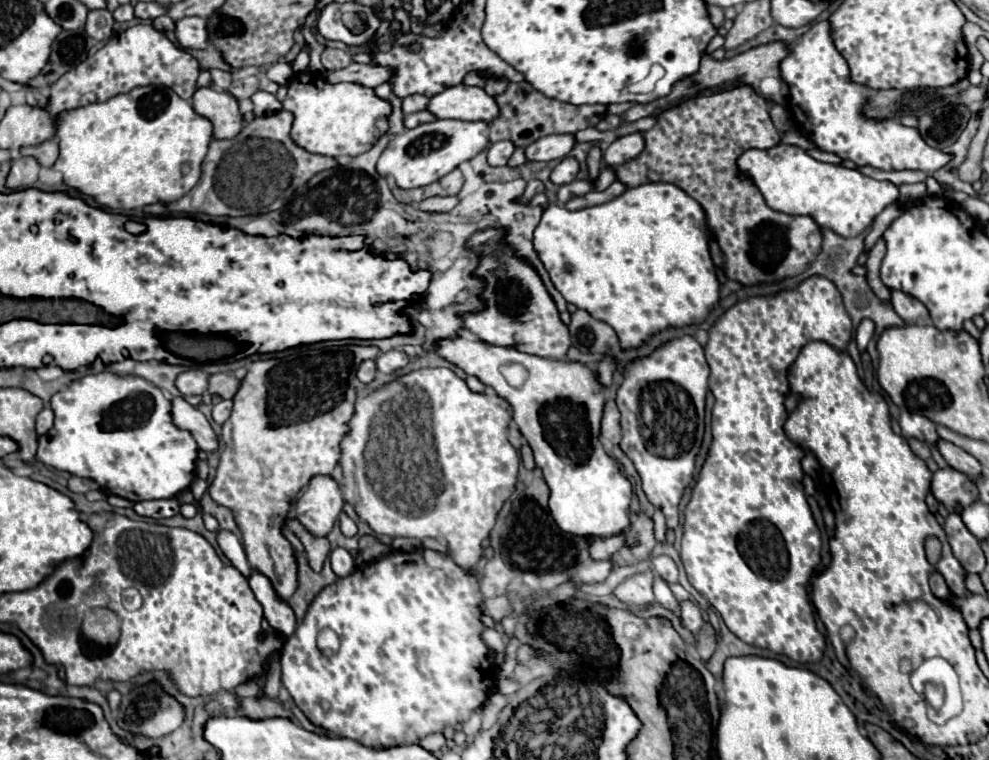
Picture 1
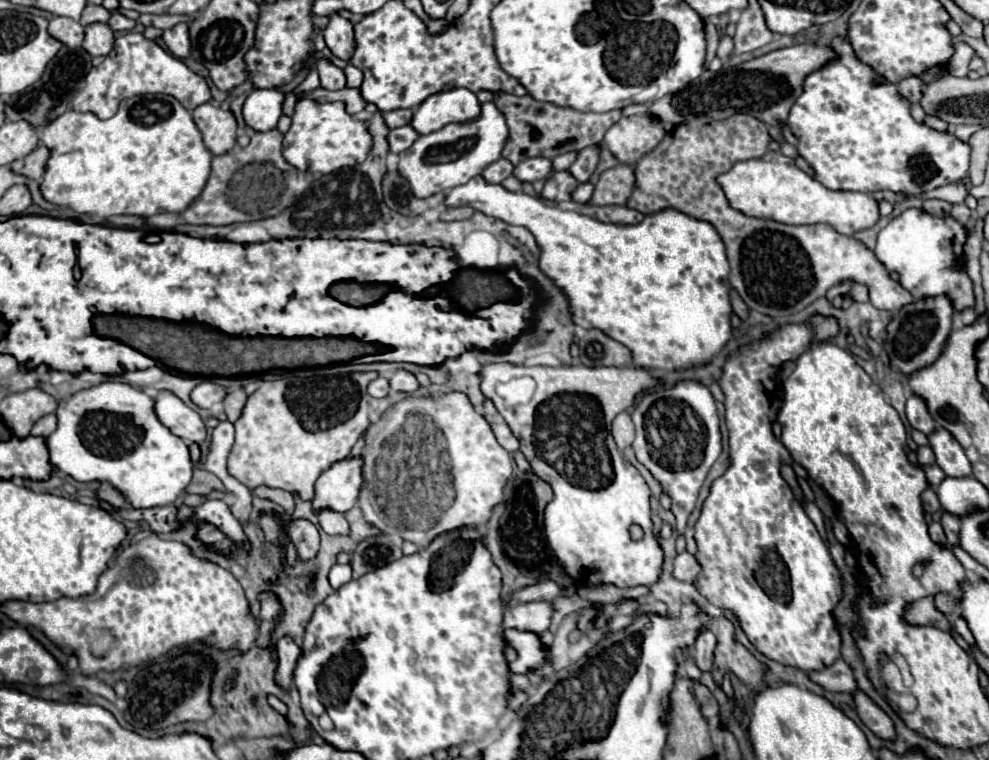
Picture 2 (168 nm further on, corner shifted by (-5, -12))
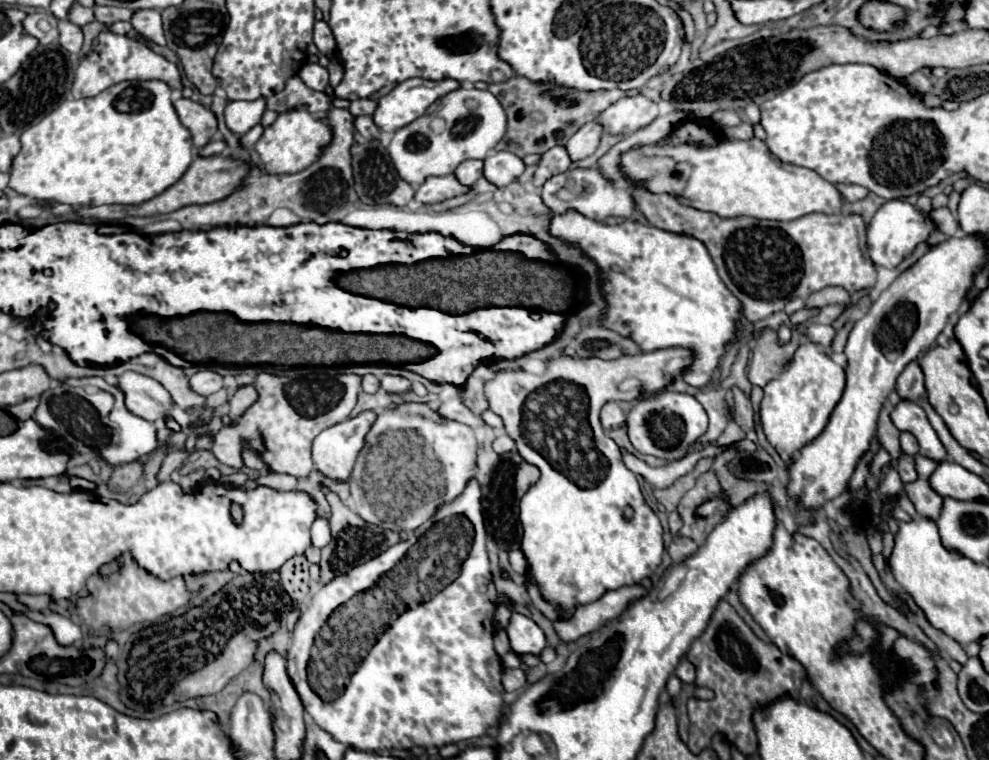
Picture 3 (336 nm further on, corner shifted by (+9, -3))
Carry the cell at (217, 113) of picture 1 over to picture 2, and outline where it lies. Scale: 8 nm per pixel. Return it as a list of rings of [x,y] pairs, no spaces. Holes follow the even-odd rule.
[[[204,103],[194,109],[192,117],[212,155],[222,155],[236,147],[236,117],[230,109]]]

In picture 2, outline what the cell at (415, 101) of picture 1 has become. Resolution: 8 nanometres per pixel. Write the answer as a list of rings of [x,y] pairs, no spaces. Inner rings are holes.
[[[396,109],[396,111],[388,111],[384,113],[384,121],[390,129],[394,127],[402,127],[402,125],[408,125],[410,123],[410,115],[414,115],[412,109]]]

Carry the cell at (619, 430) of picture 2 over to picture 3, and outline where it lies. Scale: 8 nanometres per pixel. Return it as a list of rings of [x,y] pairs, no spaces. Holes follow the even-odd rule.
[[[608,402],[600,412],[600,420],[602,420],[604,430],[610,430],[610,428],[622,426],[626,422],[626,416],[624,416],[624,412],[620,410],[620,406],[616,402]]]

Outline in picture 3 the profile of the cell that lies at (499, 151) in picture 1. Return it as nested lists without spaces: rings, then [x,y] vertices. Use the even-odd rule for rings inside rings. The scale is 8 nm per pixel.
[[[482,160],[462,162],[462,164],[454,170],[454,176],[456,176],[456,180],[458,180],[462,186],[472,186],[472,184],[482,176]]]

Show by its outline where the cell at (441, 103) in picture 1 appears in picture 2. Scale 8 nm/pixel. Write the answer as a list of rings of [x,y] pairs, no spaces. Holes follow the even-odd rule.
[[[452,89],[438,95],[430,95],[418,109],[414,109],[412,127],[424,135],[438,131],[448,123],[468,123],[478,119],[480,101],[468,89]]]

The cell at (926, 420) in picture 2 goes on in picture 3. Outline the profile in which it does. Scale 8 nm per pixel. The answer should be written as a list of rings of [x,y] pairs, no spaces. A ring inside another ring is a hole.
[[[910,362],[902,370],[900,378],[896,380],[896,390],[898,390],[900,398],[914,400],[914,402],[918,402],[926,394],[926,390],[924,390],[924,374],[922,374],[918,362]]]

